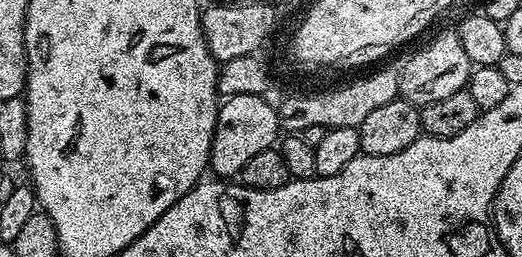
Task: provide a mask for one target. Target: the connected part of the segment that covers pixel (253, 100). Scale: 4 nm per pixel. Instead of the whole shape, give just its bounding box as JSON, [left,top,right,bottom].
[208,94,282,177]

